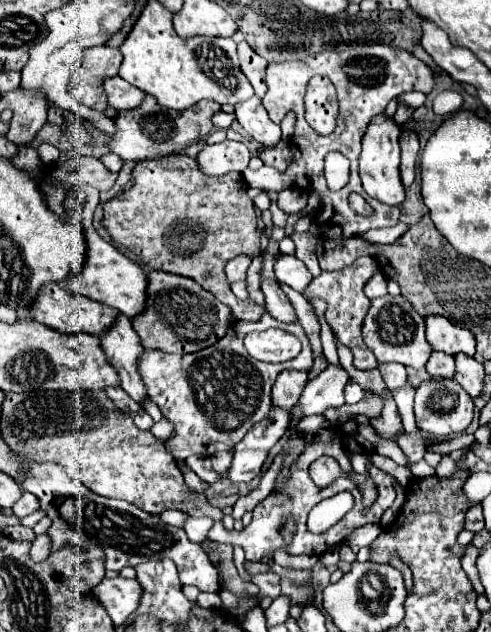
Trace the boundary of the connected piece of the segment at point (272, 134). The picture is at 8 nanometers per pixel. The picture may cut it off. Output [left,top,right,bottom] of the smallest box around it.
[235,96,281,148]

